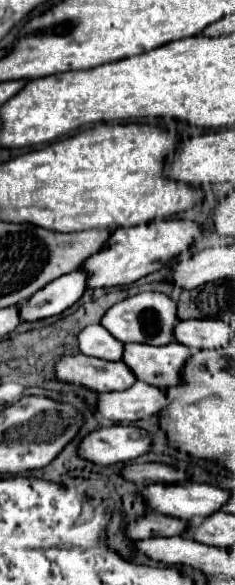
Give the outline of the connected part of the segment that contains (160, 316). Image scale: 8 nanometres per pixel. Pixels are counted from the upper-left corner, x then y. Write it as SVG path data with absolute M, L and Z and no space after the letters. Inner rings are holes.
M140 293L140 295L134 295L130 299L124 299L124 301L116 303L114 307L110 307L100 323L102 323L102 327L106 327L110 331L110 335L114 335L122 343L166 345L166 343L170 343L174 339L172 329L178 323L176 303L170 297L162 295L162 293ZM124 313L136 313L136 319L126 321Z

